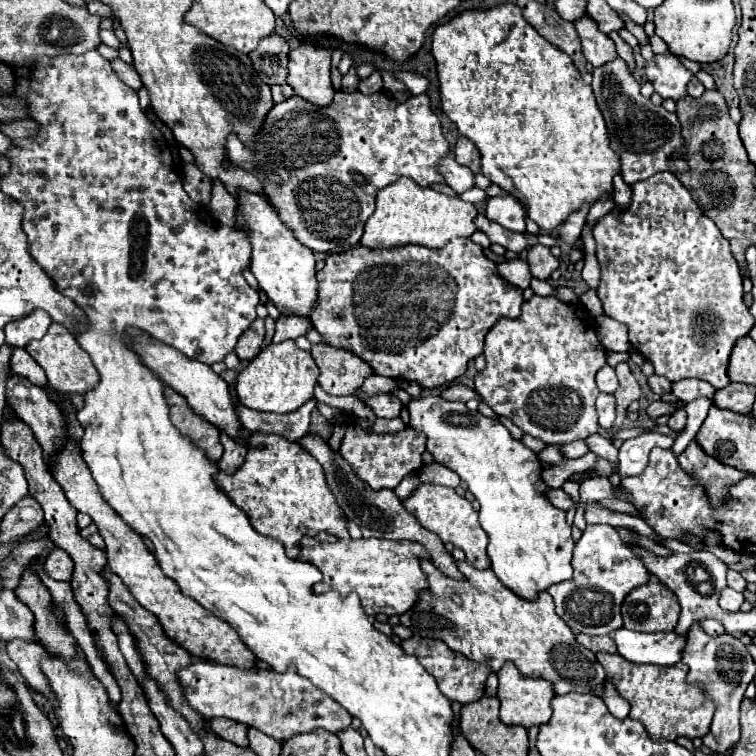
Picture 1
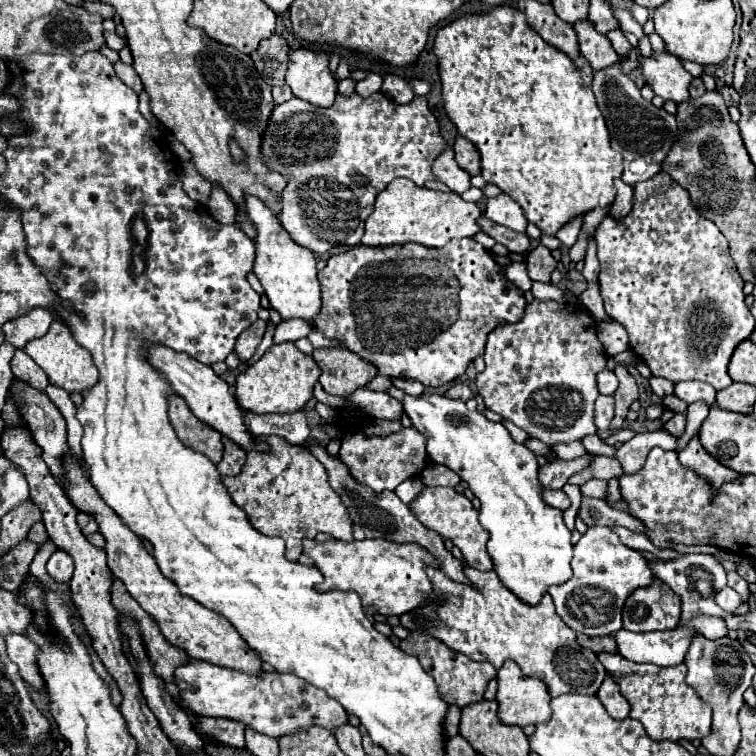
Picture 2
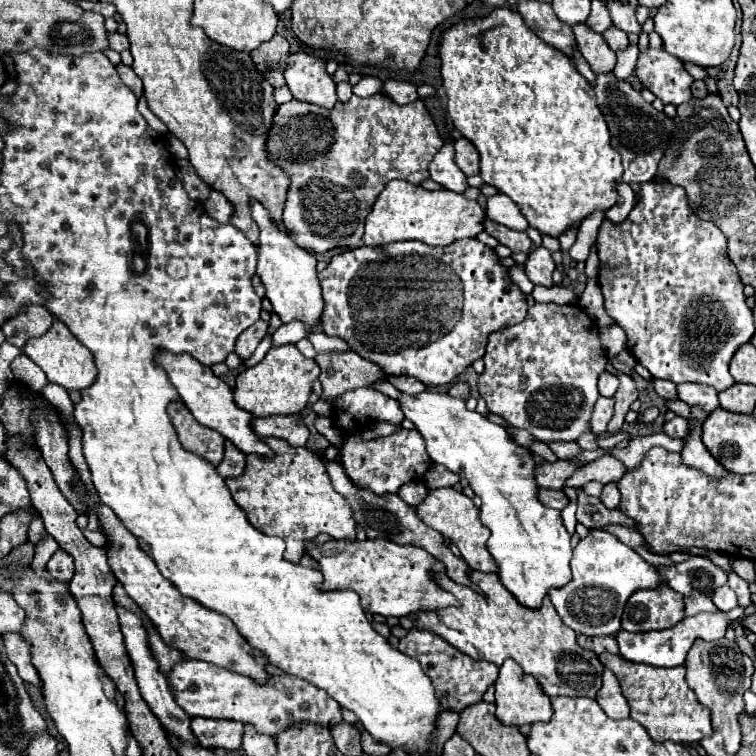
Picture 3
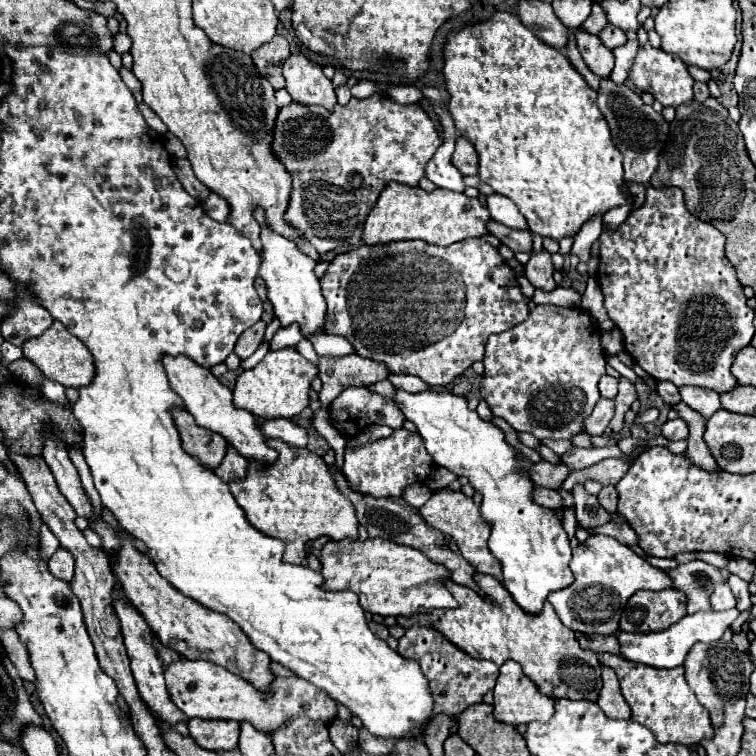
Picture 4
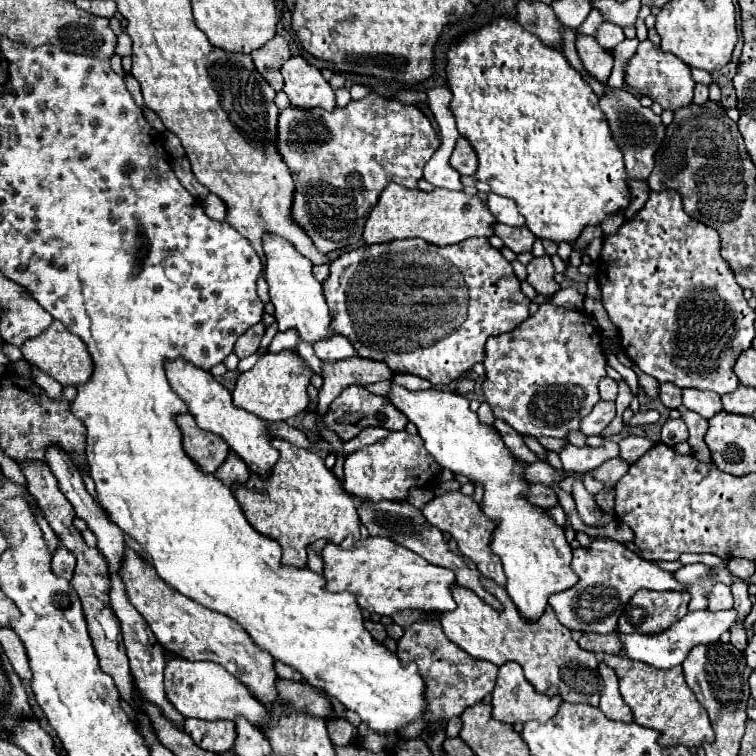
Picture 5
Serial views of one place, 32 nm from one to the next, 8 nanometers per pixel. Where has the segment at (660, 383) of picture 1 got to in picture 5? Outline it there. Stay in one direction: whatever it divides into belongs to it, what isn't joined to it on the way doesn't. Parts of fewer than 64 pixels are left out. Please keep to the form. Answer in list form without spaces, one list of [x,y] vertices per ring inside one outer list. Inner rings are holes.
[[[662,384],[660,400],[668,410],[676,410],[682,404],[682,388],[676,388],[674,384]]]

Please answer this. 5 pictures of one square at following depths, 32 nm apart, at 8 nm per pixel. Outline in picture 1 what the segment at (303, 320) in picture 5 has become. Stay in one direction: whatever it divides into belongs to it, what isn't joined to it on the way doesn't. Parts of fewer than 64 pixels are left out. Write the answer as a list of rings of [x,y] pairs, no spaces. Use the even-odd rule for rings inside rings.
[[[240,190],[236,208],[236,226],[250,228],[252,242],[252,266],[250,272],[258,278],[260,288],[272,300],[272,304],[284,316],[304,316],[310,318],[318,302],[318,280],[316,280],[316,258],[314,252],[296,244],[292,232],[280,224],[278,212],[258,194],[248,194]]]

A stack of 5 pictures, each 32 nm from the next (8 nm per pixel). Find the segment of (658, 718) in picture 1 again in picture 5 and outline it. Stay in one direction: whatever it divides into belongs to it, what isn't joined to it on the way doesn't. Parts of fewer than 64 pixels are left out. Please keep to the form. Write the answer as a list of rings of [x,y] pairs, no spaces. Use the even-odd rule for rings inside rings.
[[[598,654],[598,660],[608,664],[620,684],[620,696],[634,712],[634,722],[646,728],[660,730],[660,746],[686,746],[686,748],[698,748],[704,742],[714,742],[714,730],[710,724],[708,714],[698,704],[694,692],[688,688],[682,666],[672,666],[668,670],[652,668],[650,664],[636,662],[630,658],[622,658],[616,654]]]

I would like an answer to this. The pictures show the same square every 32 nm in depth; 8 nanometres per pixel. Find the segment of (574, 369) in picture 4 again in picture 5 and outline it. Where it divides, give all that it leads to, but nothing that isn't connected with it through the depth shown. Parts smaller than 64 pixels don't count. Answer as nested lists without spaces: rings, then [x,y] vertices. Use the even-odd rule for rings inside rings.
[[[546,302],[540,304],[534,316],[524,320],[512,332],[488,338],[484,366],[486,380],[482,390],[496,418],[510,424],[518,434],[566,438],[570,430],[578,430],[580,418],[588,416],[600,400],[598,382],[606,376],[606,354],[600,344],[600,332],[592,326],[588,314]]]

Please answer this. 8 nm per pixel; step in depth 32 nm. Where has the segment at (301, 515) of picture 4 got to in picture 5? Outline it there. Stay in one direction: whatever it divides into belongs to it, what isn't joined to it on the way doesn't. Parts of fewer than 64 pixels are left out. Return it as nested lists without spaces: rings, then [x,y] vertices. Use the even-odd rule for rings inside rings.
[[[274,438],[272,446],[280,452],[280,458],[270,476],[262,480],[260,476],[250,474],[250,480],[246,484],[232,486],[232,492],[252,528],[280,544],[280,564],[306,568],[306,548],[322,538],[334,544],[340,544],[346,536],[360,540],[361,522],[356,506],[336,476],[324,466],[324,460],[318,454],[280,438]]]

